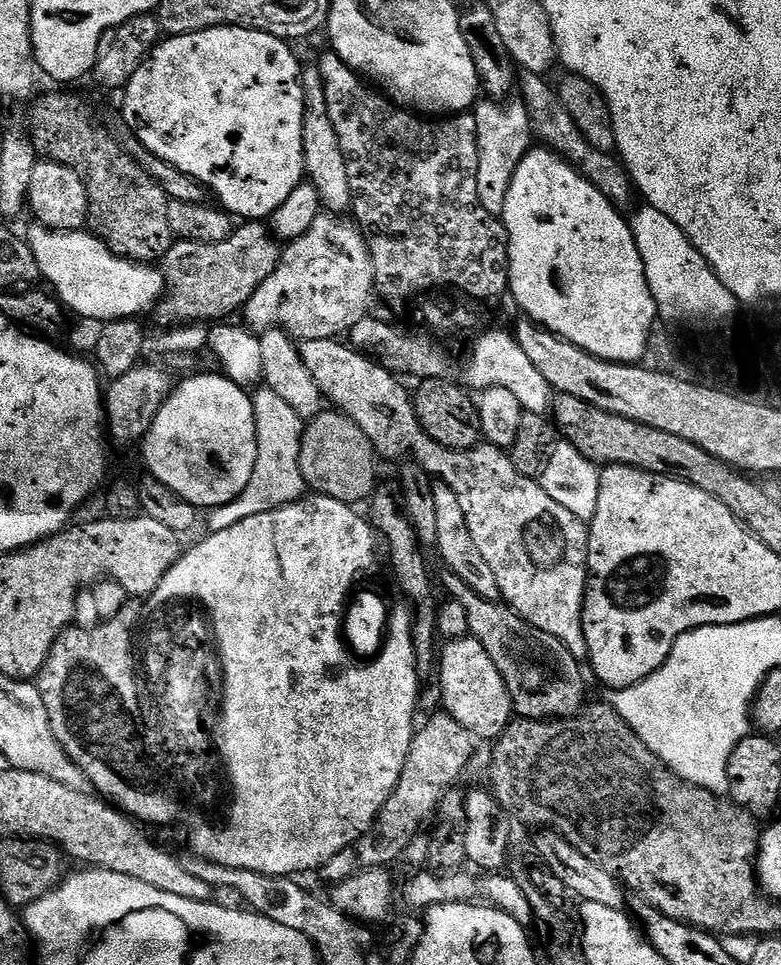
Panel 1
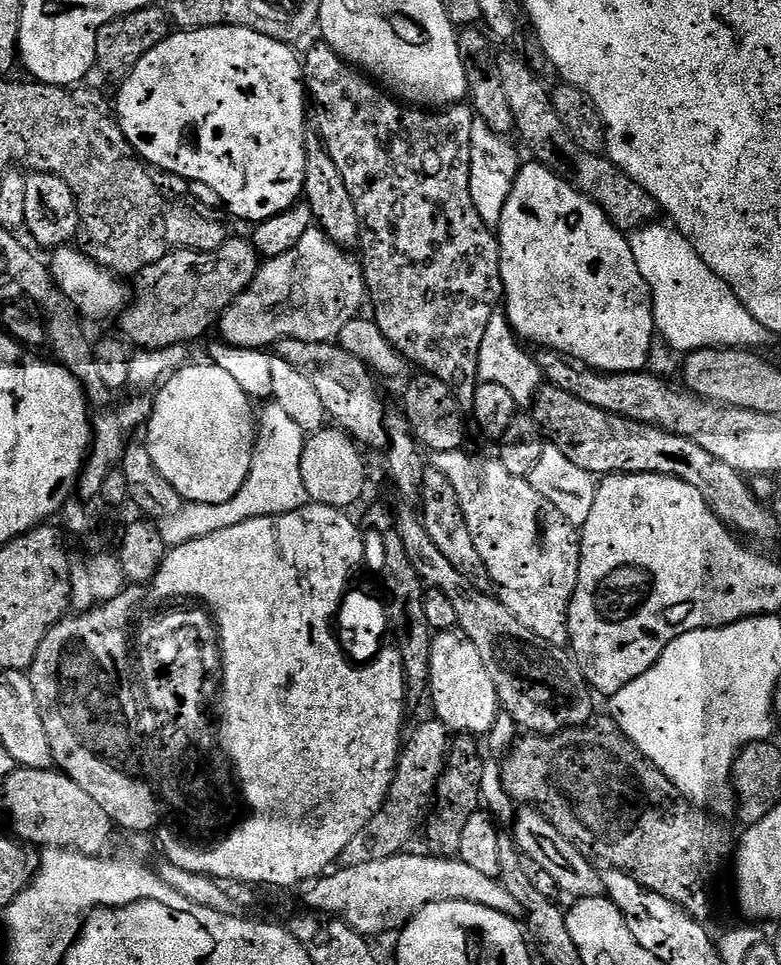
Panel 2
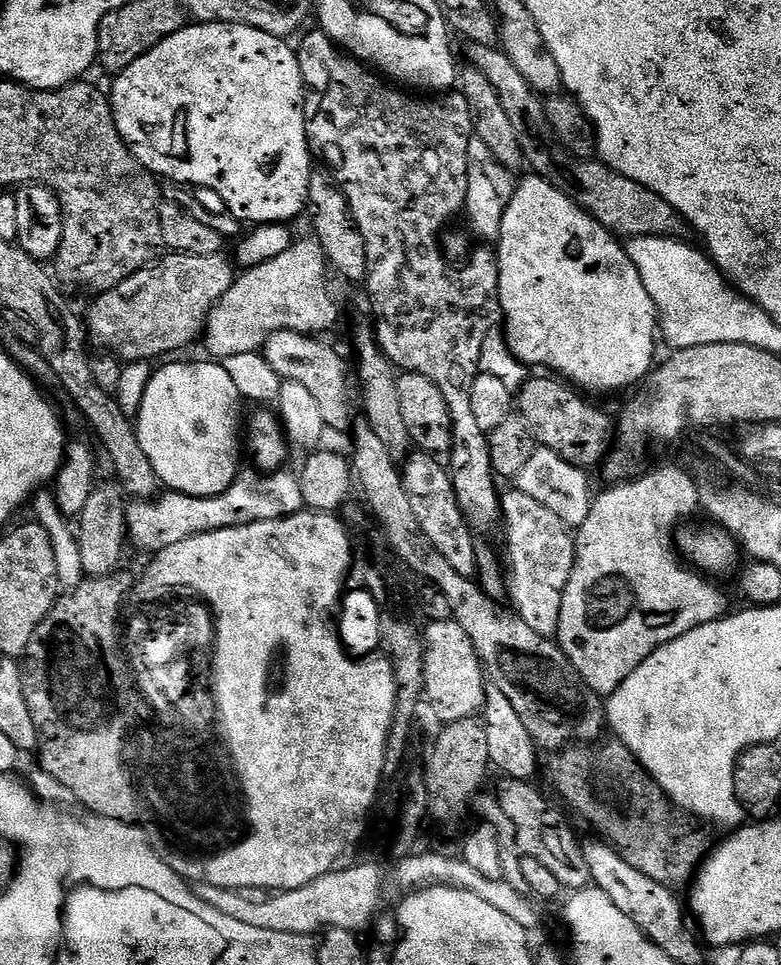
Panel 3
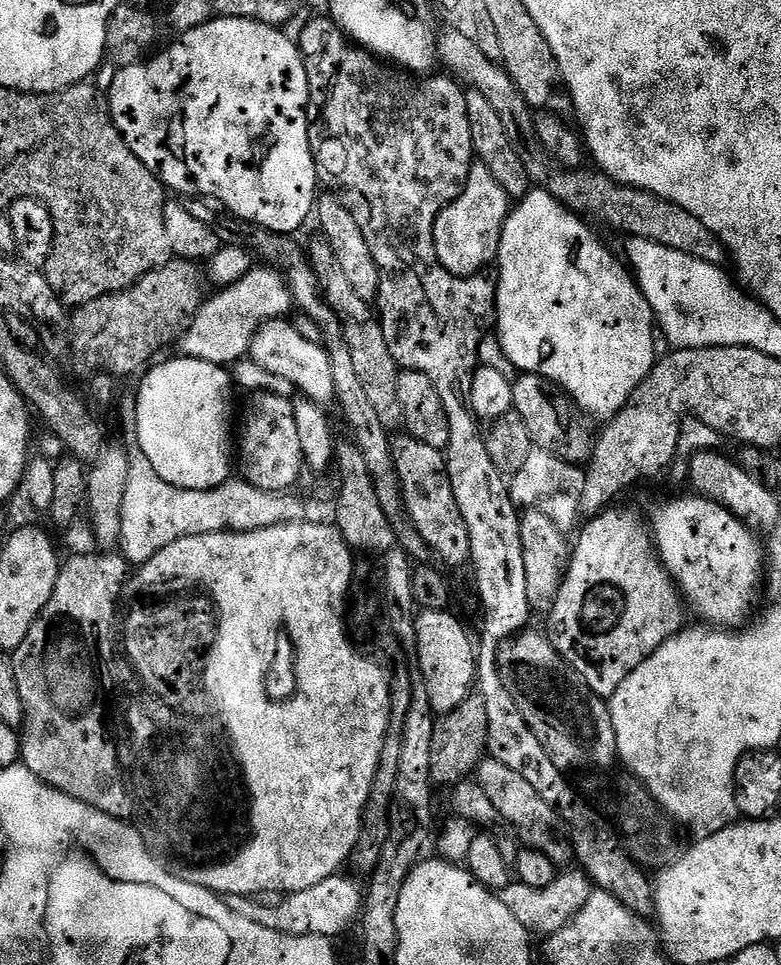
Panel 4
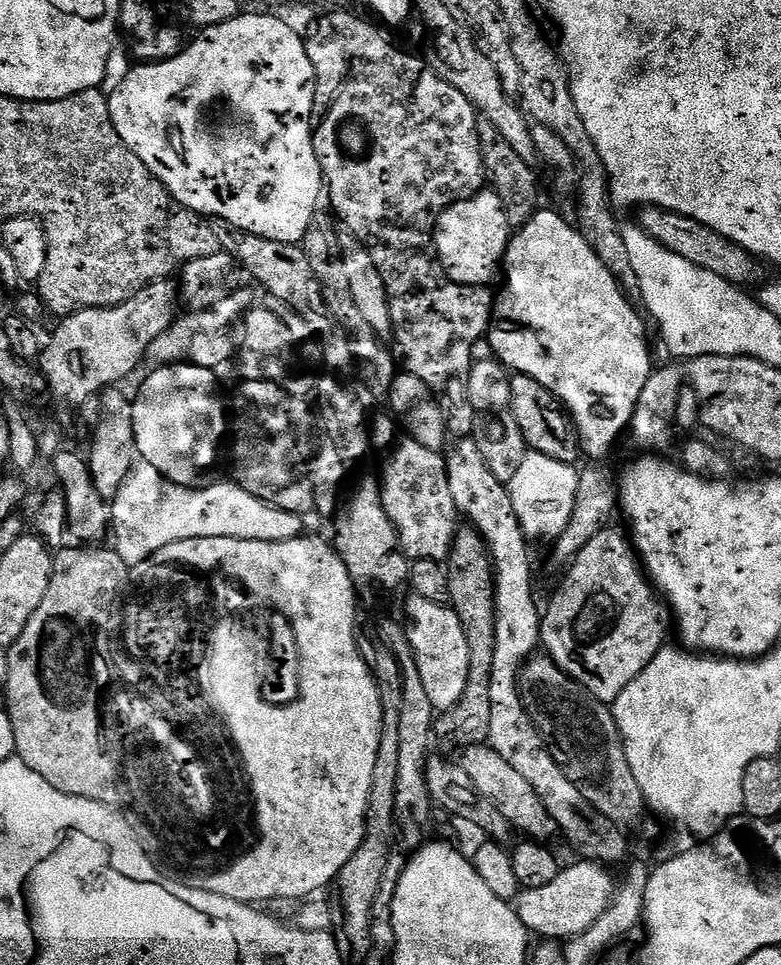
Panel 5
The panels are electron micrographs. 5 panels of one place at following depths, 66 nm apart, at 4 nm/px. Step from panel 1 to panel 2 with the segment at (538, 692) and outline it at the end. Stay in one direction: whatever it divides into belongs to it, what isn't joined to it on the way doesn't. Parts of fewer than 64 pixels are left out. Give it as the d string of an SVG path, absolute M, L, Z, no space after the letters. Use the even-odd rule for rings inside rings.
M400 506L396 508L395 528L400 538L402 538L403 547L406 549L406 555L410 560L414 570L420 575L420 579L427 587L442 590L446 598L450 598L454 610L458 614L459 631L464 632L478 646L478 654L482 658L486 670L490 673L490 678L494 678L496 693L500 699L500 707L505 712L509 712L514 718L514 722L524 730L532 734L542 736L552 736L556 732L561 732L563 728L581 728L584 724L593 719L592 696L593 689L590 687L587 678L584 676L584 669L576 663L571 651L565 650L561 645L546 642L546 638L538 638L534 630L526 630L514 614L510 614L508 607L502 603L495 595L487 596L487 591L474 587L464 575L438 550L434 538L426 530L423 519L418 515L417 509L412 506Z

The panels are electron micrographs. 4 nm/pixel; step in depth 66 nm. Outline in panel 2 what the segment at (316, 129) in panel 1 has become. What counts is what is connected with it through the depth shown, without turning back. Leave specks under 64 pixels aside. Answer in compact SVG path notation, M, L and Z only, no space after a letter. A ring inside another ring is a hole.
M305 135L304 149L306 150L306 178L303 199L310 206L315 227L321 228L339 248L352 250L356 243L356 247L361 243L362 229L358 210L354 206L354 198L350 198L350 190L346 190L346 178L342 178L342 170L334 166L334 158L330 158L324 141L319 135Z

